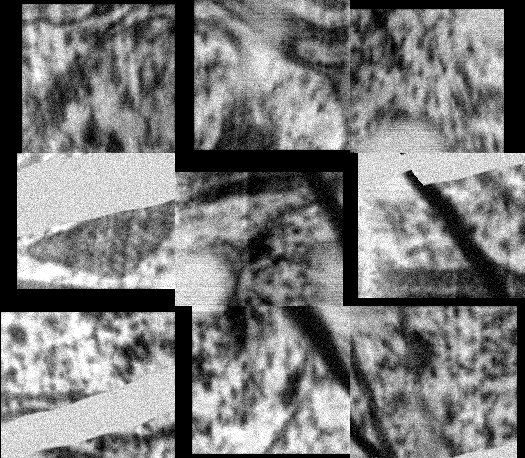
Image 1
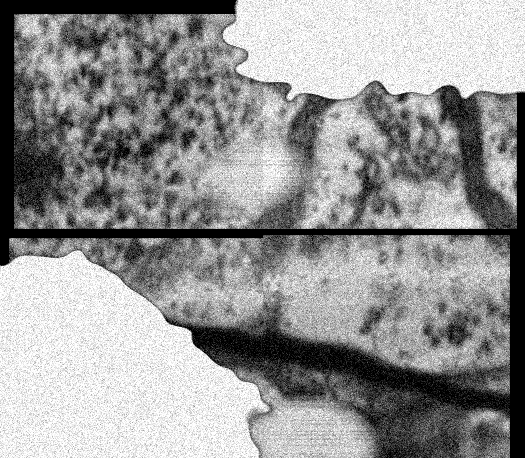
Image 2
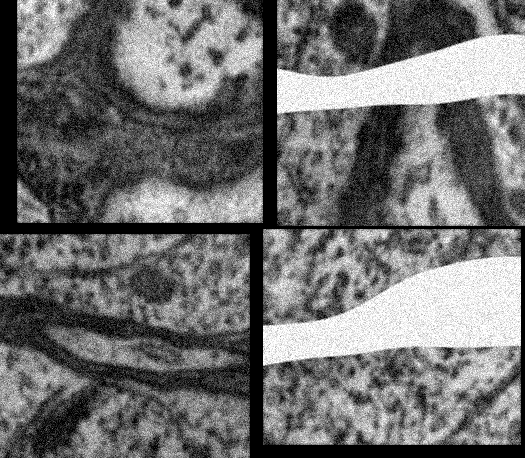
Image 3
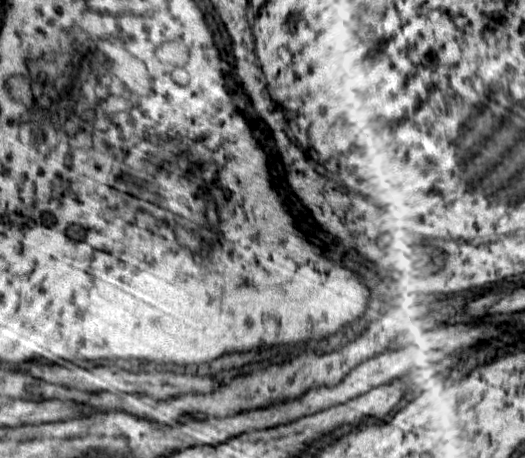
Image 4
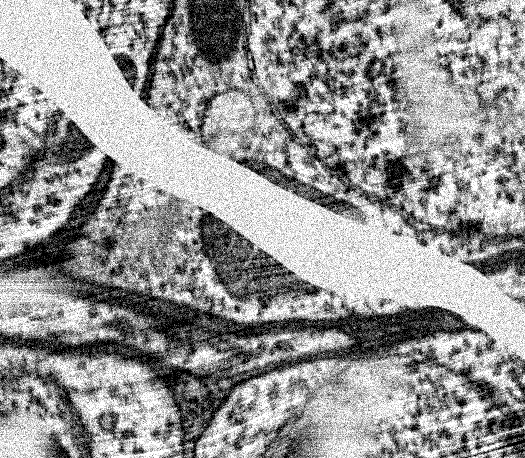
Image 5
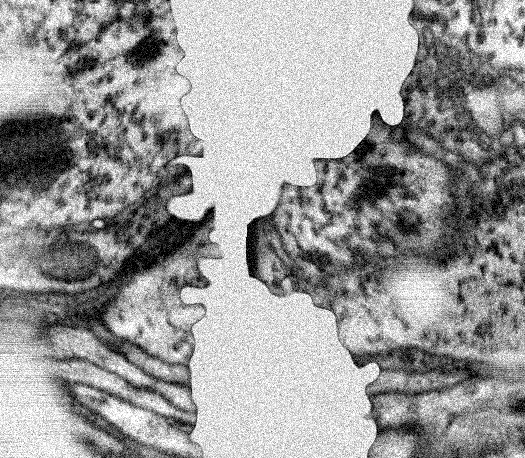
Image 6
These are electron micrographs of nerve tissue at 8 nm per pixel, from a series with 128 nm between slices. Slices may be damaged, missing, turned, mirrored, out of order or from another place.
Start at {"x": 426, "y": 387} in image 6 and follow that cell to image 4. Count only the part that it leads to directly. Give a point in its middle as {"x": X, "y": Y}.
{"x": 160, "y": 386}

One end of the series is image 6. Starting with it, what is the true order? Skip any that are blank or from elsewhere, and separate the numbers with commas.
6, 4, 2, 3, 5, 1

